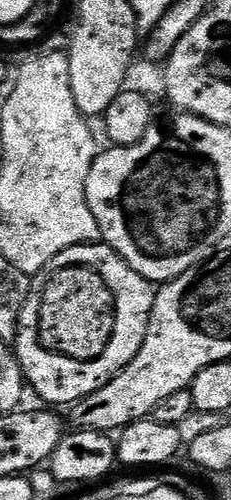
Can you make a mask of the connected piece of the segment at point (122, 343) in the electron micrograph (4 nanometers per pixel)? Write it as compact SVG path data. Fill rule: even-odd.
M87 244L68 248L50 261L49 269L55 272L68 269L70 266L85 266L103 278L104 284L108 286L114 297L115 326L111 339L108 340L107 347L100 356L96 356L90 362L78 362L76 359L54 354L42 346L36 329L39 303L31 300L24 304L18 321L16 357L18 363L22 365L22 372L29 389L35 390L46 401L43 403L54 408L69 407L82 398L87 398L92 392L104 388L104 384L108 384L118 371L123 370L133 360L136 352L140 352L140 344L144 344L156 293L155 287L147 278L137 274L113 248L105 244Z

